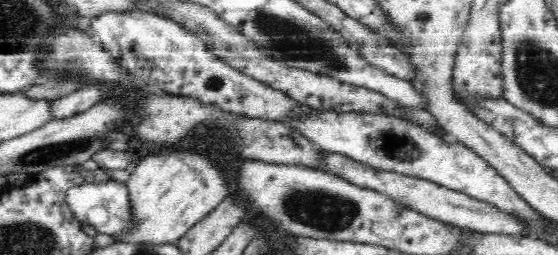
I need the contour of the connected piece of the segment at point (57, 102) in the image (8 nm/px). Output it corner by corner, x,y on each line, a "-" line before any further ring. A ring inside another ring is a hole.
81,87
74,93
51,101
49,116
53,120
73,117
101,103
103,95
104,91
99,87

